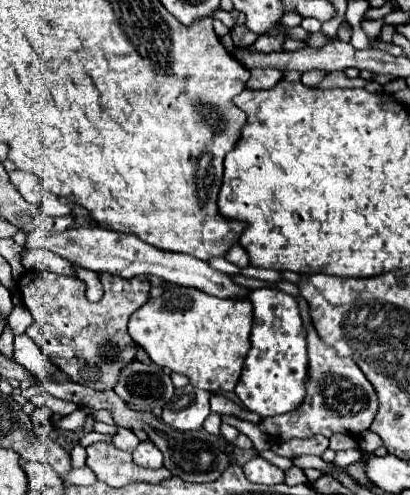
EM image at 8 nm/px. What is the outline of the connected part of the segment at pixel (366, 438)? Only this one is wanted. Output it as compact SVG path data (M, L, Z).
M366 430L366 432L362 432L362 434L360 434L358 444L360 444L360 450L362 450L364 454L372 454L376 448L380 448L380 446L382 446L382 440L380 440L380 436L378 436L378 434L374 434L374 432Z

